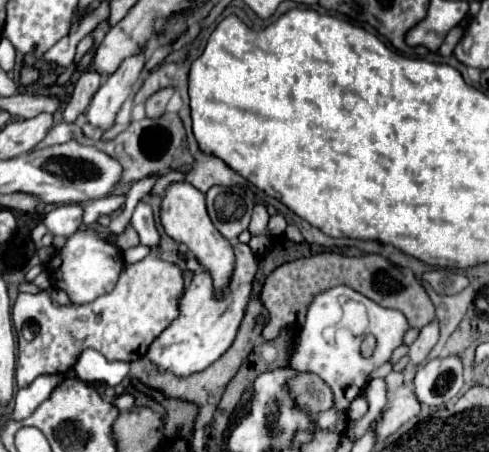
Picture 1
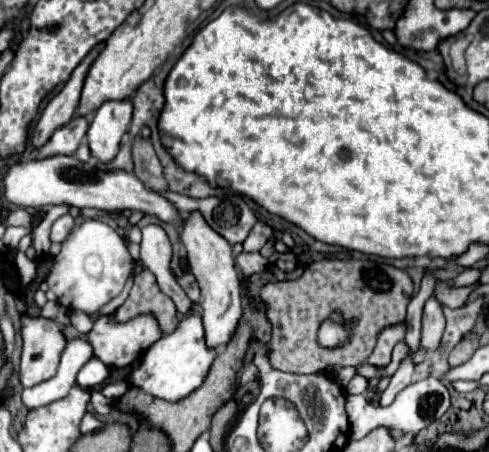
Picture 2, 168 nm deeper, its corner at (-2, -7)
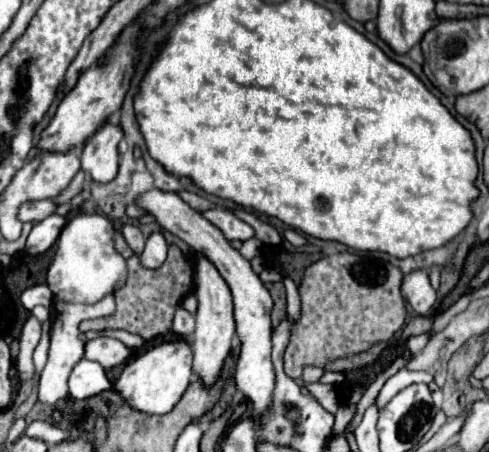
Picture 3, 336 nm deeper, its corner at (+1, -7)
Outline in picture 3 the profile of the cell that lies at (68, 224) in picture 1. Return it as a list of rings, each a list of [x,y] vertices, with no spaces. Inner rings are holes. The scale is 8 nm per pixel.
[[[52,214],[52,216],[44,218],[42,222],[36,222],[26,240],[26,252],[28,254],[46,252],[58,240],[64,224],[66,224],[66,218],[58,216],[58,214]]]

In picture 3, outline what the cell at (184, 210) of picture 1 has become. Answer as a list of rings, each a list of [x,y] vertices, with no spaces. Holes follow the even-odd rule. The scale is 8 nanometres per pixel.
[[[196,256],[194,264],[194,296],[198,298],[198,312],[196,312],[196,330],[190,338],[192,350],[194,350],[194,372],[204,380],[206,386],[214,384],[218,378],[222,364],[232,348],[232,338],[236,332],[234,316],[232,316],[232,294],[228,292],[228,284],[224,284],[224,278],[204,256]]]

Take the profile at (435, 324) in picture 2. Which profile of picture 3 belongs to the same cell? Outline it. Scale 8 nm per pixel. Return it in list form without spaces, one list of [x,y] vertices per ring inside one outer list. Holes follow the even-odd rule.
[[[416,270],[408,276],[404,276],[402,282],[402,294],[412,306],[414,314],[426,316],[436,306],[436,290],[430,286],[428,274],[424,270]]]

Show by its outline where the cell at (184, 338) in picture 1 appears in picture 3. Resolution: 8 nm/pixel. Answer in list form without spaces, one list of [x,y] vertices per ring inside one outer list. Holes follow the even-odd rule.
[[[172,340],[146,350],[142,356],[128,362],[122,370],[120,378],[116,380],[114,388],[124,396],[124,400],[140,412],[146,414],[166,414],[178,402],[180,396],[186,392],[194,372],[192,372],[192,346],[188,340]]]

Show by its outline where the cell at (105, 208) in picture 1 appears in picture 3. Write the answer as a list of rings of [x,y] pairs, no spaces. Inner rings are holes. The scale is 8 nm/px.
[[[210,208],[202,212],[202,216],[208,222],[212,222],[216,228],[220,228],[226,240],[248,240],[254,236],[254,228],[226,208]]]

